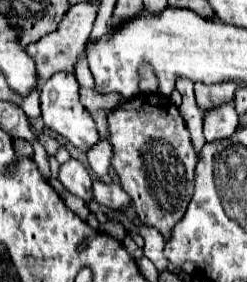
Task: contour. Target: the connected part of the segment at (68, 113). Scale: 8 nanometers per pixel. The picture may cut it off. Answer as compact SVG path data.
M54 73L42 87L40 107L42 107L42 119L44 119L46 127L50 127L52 131L66 137L78 149L86 151L88 147L92 147L100 139L96 125L94 125L94 119L88 115L88 111L82 107L80 99L78 99L78 81L74 75Z

